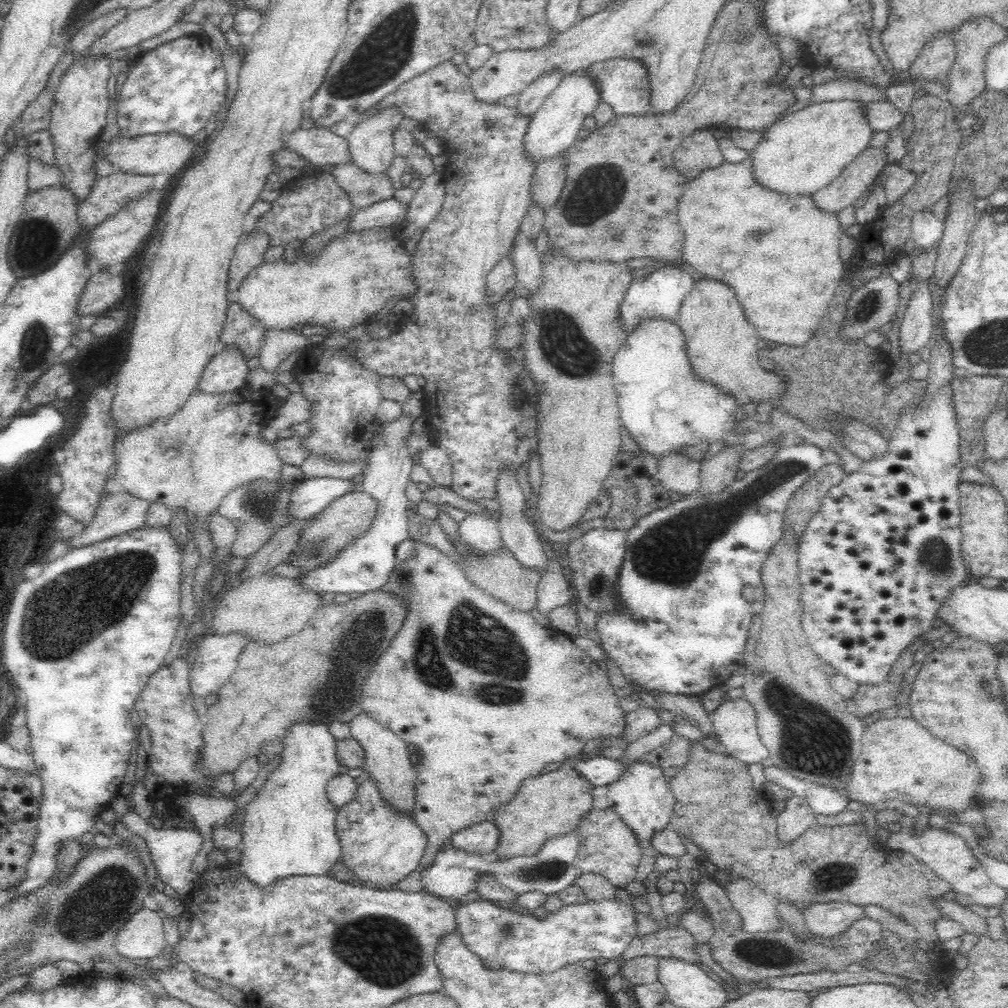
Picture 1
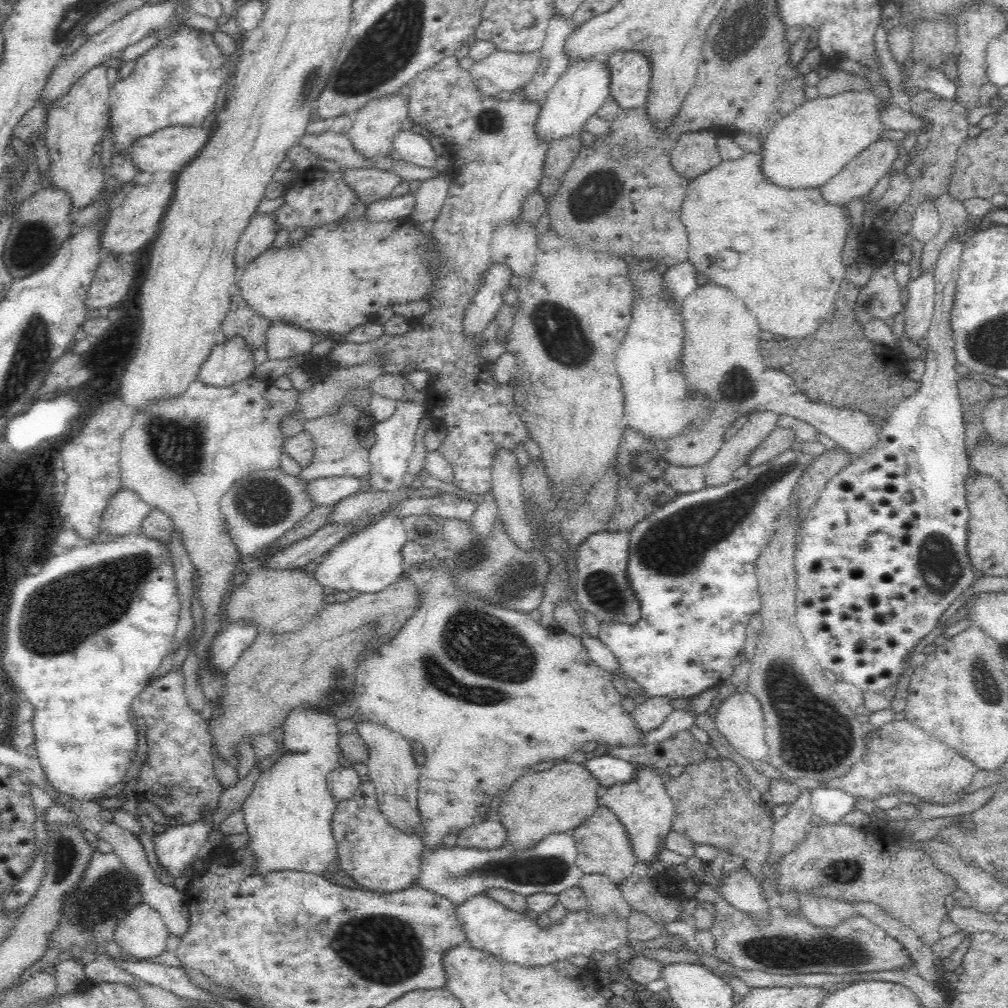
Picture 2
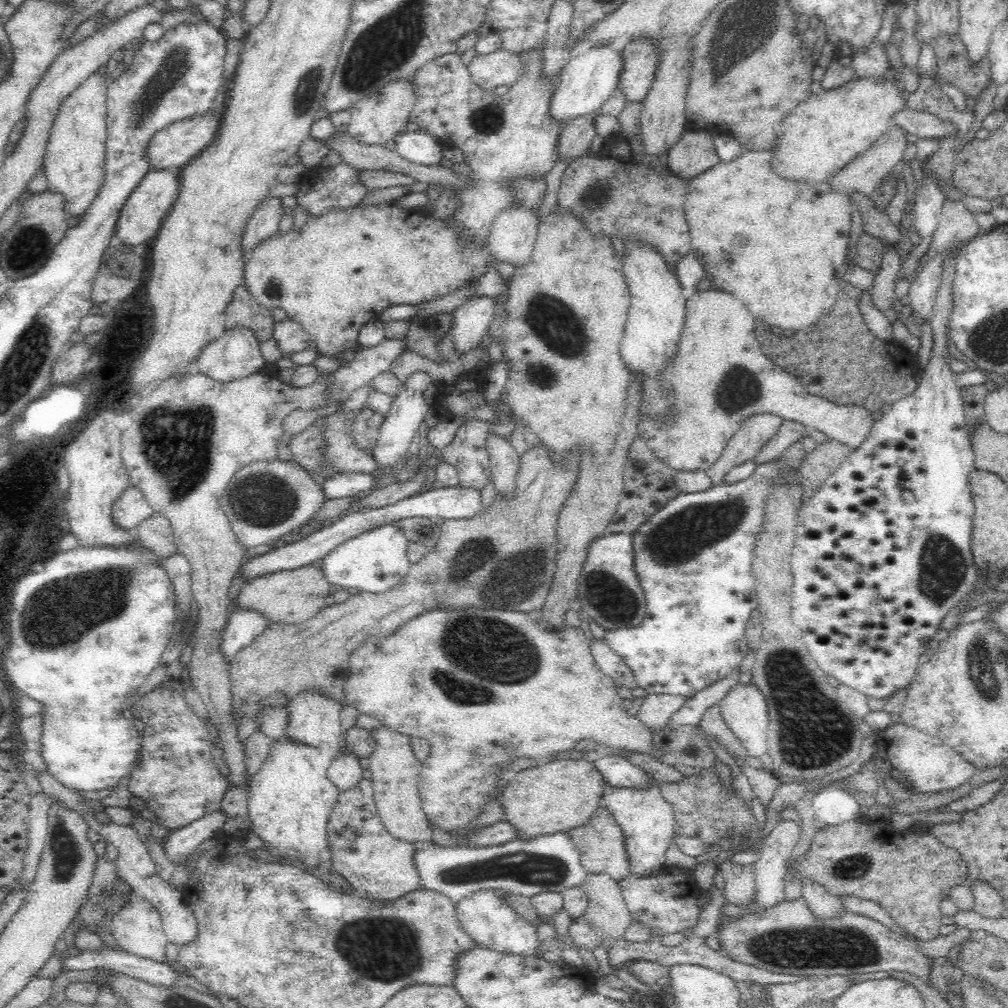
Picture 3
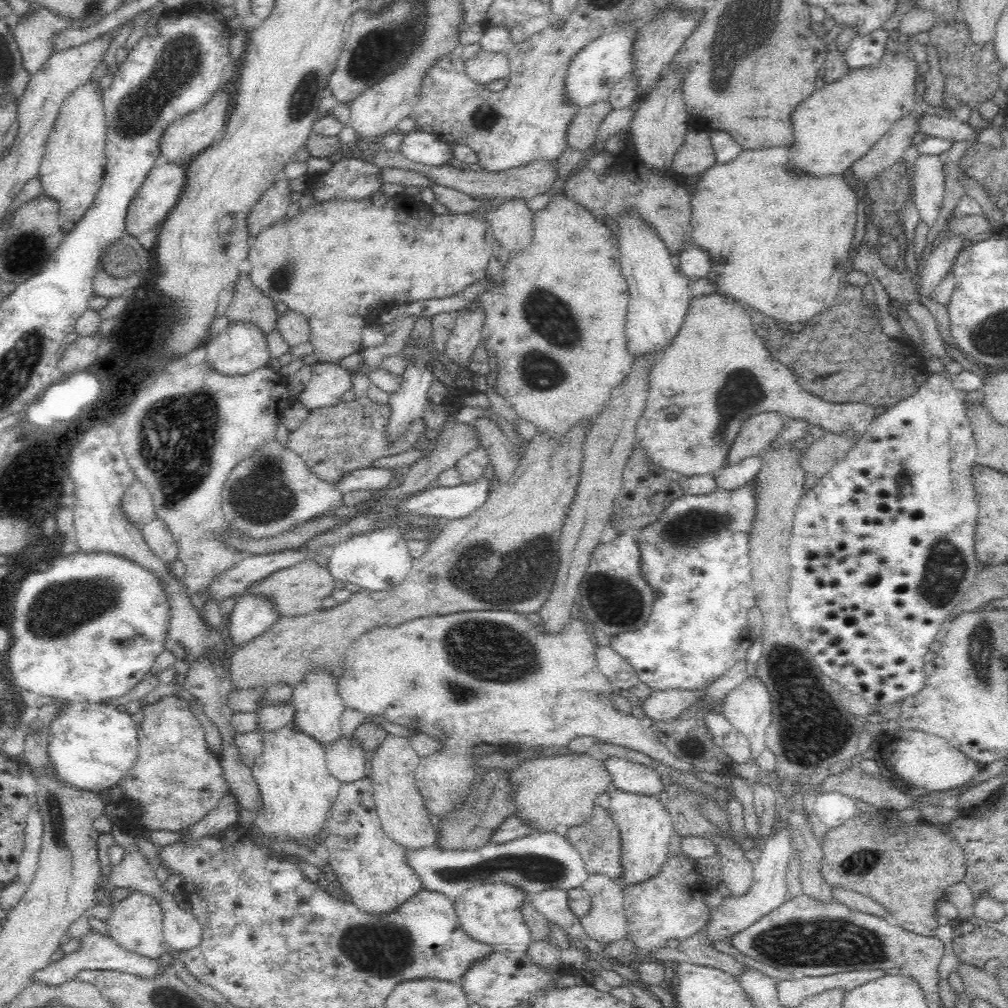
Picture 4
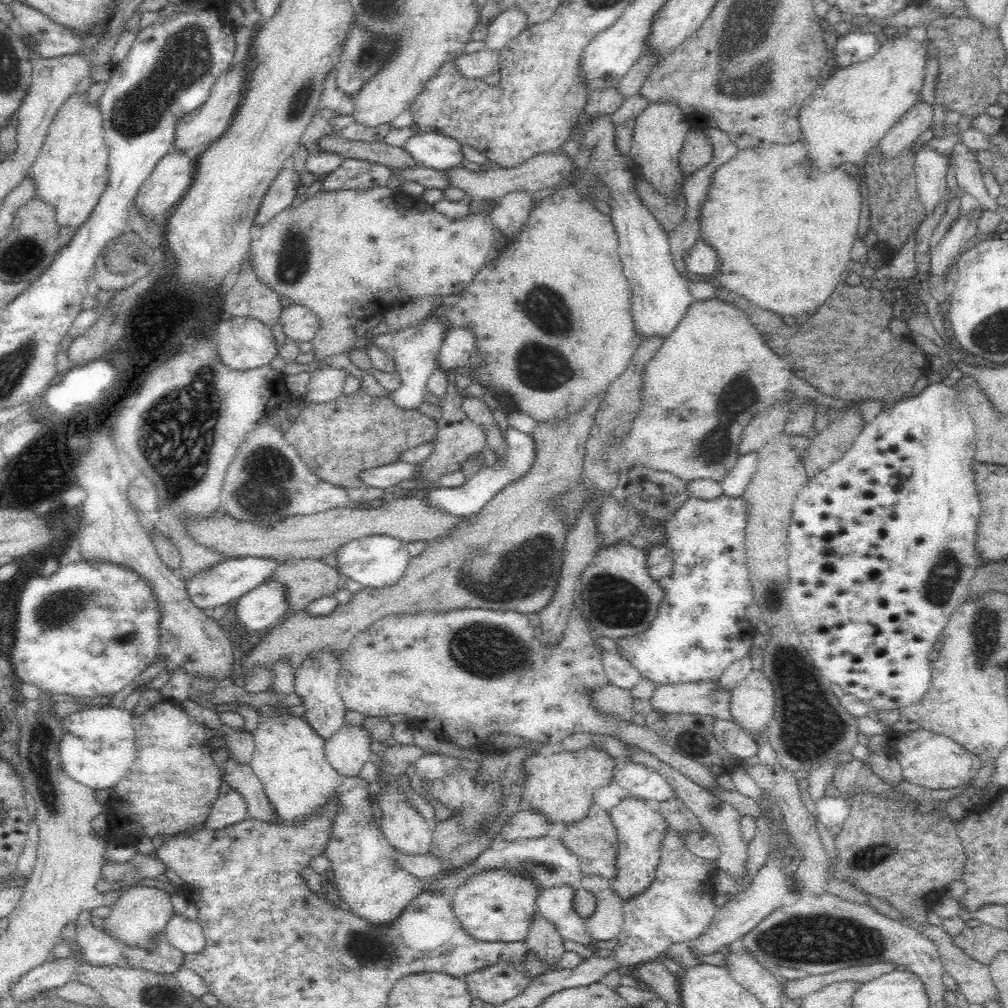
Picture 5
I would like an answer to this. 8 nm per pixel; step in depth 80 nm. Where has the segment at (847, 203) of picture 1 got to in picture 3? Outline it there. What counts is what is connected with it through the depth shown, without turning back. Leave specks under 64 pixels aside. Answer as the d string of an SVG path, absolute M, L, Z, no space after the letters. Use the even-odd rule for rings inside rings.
M894 126L886 131L874 144L870 145L870 148L861 152L850 164L846 165L846 168L842 168L842 171L828 181L832 184L832 191L846 195L858 192L871 198L880 180L884 179L892 171L892 168L902 160L903 152L908 144L907 133L907 130L901 126Z

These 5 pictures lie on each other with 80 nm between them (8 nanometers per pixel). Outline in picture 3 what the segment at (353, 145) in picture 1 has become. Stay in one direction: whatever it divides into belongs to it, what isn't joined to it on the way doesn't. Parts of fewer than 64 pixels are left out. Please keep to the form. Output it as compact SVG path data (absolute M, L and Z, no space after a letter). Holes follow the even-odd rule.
M412 76L394 80L382 86L377 92L358 100L350 110L351 120L346 133L362 144L379 144L386 147L386 142L390 138L395 138L398 133L402 133L409 122L410 111L415 101L411 80Z

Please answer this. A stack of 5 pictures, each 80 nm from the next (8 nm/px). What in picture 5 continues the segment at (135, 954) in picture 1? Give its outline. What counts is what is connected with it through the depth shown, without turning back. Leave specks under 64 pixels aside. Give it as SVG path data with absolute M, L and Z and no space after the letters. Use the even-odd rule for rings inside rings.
M132 884L131 887L128 885L112 906L110 915L105 918L103 931L120 944L150 948L152 946L150 939L156 934L163 933L164 928L169 924L169 918L174 914L170 897L170 894L157 887L141 884Z

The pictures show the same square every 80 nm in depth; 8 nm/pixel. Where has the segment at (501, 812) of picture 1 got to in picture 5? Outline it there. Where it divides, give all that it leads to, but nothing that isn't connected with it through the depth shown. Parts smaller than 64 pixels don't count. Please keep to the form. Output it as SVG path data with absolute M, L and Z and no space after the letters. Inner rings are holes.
M588 746L574 752L563 751L550 755L536 752L523 760L526 781L521 798L530 802L532 810L547 816L554 824L580 822L588 816L594 792L613 782L615 759L605 750Z

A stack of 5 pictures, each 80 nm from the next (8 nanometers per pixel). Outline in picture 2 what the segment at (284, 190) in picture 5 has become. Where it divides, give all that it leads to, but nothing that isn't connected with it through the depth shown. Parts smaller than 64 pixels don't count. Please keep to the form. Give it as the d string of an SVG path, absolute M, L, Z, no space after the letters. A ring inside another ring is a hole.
M276 212L256 215L249 221L235 250L234 260L238 273L242 272L246 264L271 248L278 233L275 214Z

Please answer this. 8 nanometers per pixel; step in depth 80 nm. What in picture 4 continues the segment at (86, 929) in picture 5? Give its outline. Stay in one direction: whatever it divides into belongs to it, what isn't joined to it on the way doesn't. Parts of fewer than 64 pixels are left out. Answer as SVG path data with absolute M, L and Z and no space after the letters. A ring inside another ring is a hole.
M90 930L86 936L81 937L81 946L73 953L66 954L63 958L57 961L51 961L48 966L34 972L34 976L30 978L30 982L38 981L45 985L60 986L67 980L74 979L78 972L86 970L100 970L100 969L112 969L122 972L129 972L142 978L154 978L156 974L163 974L160 963L156 963L154 959L142 956L137 952L130 952L125 948L122 948L115 940L109 937L109 935L102 935L98 932Z

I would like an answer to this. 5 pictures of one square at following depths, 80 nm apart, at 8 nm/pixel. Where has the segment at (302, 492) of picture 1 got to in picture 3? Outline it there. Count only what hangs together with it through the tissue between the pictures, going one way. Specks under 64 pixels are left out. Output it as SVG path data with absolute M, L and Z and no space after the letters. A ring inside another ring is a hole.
M342 472L321 479L320 483L327 500L334 500L346 496L354 497L358 492L365 494L373 490L376 486L376 476L362 472Z

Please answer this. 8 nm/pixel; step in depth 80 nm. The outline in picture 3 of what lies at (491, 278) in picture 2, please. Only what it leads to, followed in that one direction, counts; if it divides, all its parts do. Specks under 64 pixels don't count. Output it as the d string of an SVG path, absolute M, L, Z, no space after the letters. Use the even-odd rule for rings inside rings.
M488 296L471 298L453 312L452 339L460 356L482 342L482 336L487 334L487 328L494 320L495 302Z

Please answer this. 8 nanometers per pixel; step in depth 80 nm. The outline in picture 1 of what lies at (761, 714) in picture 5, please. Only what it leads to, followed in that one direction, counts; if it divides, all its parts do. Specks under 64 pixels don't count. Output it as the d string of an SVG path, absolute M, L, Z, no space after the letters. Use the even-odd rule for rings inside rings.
M745 698L723 701L710 715L714 734L728 757L747 765L760 763L769 756L756 729L756 712Z

